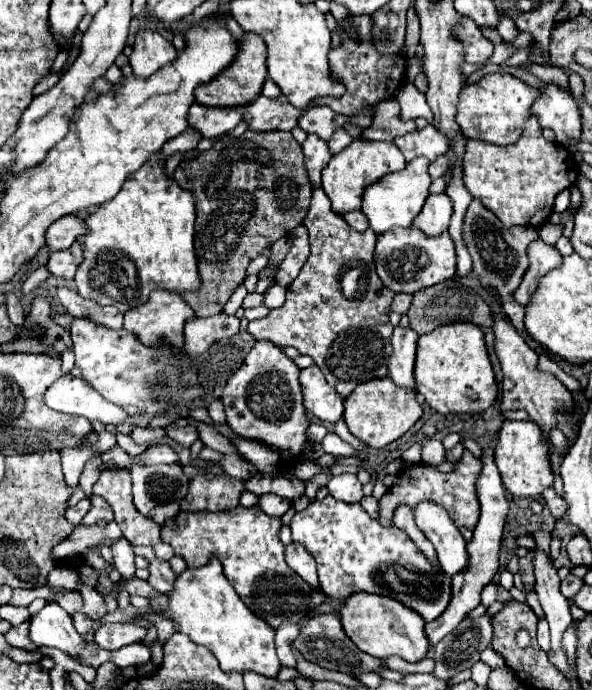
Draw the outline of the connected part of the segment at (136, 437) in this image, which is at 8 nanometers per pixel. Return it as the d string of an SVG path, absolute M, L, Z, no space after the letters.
M136 428L136 430L132 432L132 440L134 440L136 444L158 442L158 440L162 440L162 438L164 438L164 430L162 430L162 428L156 428L156 430L152 430L152 428Z

